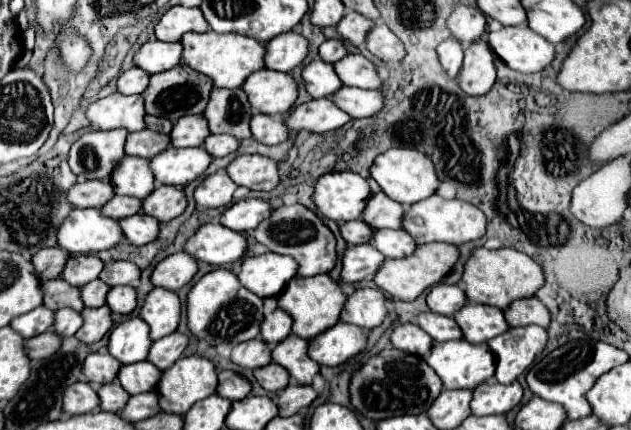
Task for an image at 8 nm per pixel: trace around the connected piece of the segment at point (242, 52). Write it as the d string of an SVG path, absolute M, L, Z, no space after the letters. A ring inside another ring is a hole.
M204 32L204 34L184 34L182 40L182 64L190 66L192 70L208 76L214 80L218 88L240 88L244 80L264 68L264 46L258 44L254 38L246 38L242 34L218 34L218 32Z

